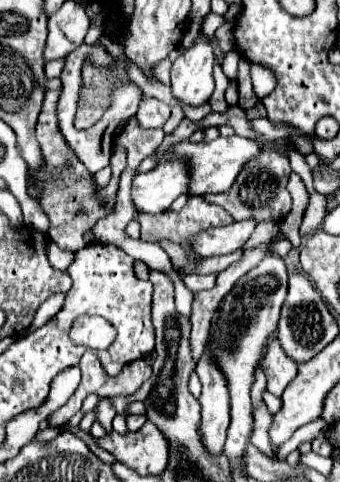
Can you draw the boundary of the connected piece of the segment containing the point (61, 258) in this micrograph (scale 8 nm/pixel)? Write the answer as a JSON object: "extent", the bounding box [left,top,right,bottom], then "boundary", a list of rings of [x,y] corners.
{"extent":[49,243,75,271],"boundary":[[[49,243],[49,263],[51,263],[55,269],[67,271],[67,265],[73,263],[73,257],[75,257],[75,253],[63,251],[63,249],[59,249],[55,243]]]}

